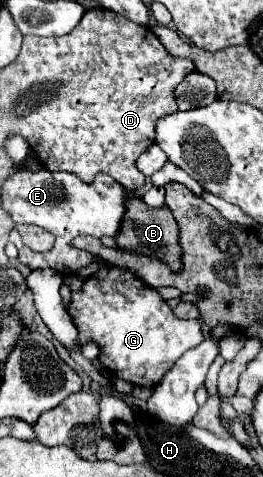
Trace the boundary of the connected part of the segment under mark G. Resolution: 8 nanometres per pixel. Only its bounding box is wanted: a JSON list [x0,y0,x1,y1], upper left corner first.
[67,258,205,388]

